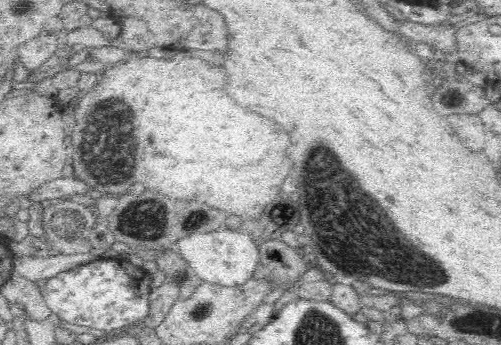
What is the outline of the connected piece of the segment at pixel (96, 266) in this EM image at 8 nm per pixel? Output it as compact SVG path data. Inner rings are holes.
M126 257L94 259L40 283L42 297L52 313L91 329L118 329L149 314L150 277Z

